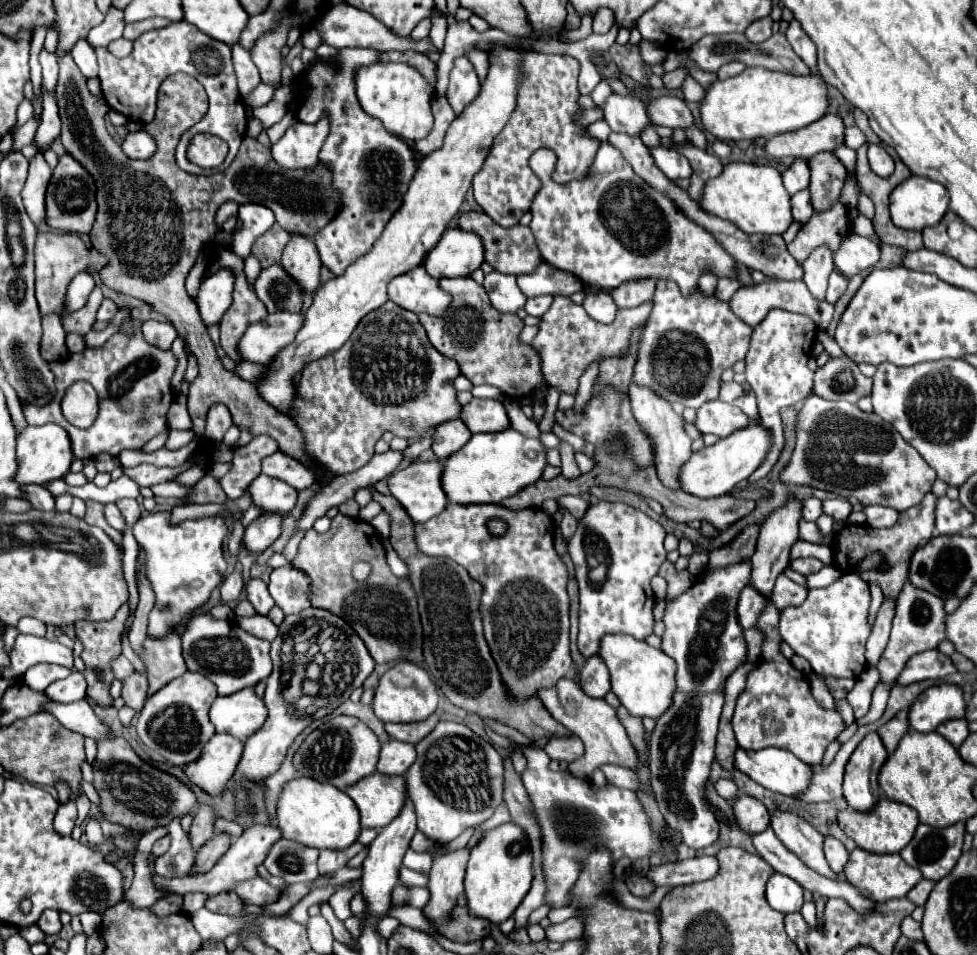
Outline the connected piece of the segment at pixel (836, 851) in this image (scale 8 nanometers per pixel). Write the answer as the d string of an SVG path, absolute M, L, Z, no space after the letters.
M826 837L824 839L824 855L834 873L842 873L846 861L848 861L848 851L846 847L836 839L836 837Z

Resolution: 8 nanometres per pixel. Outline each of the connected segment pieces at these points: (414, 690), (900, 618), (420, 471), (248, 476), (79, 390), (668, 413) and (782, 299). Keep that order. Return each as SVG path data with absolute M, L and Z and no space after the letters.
M398 661L394 667L390 667L382 677L376 687L374 695L374 713L382 721L392 721L392 723L414 723L414 721L424 721L436 711L438 705L438 689L430 677L430 673L408 661Z
M910 581L904 583L904 587L896 599L896 617L892 623L890 641L884 649L884 657L880 657L880 661L878 661L878 671L882 675L882 681L886 681L886 683L894 681L912 655L926 651L926 649L934 649L934 647L938 647L940 641L946 639L944 617L948 617L948 613L944 609L944 599L940 599L924 589L916 589Z
M410 463L406 469L400 469L388 477L390 495L404 507L414 523L424 523L446 507L448 499L440 485L442 463Z
M264 435L252 439L248 445L236 447L232 457L232 469L220 479L220 485L226 491L226 495L230 499L242 497L246 487L260 475L262 459L274 451L278 451L276 441Z
M78 381L68 387L62 399L62 413L68 423L78 429L88 429L98 415L98 395L90 383Z
M634 381L628 385L628 395L632 401L632 411L634 417L638 419L640 427L652 437L654 447L656 447L656 471L658 477L662 481L662 485L668 485L670 489L680 489L680 483L676 481L676 477L680 477L680 465L684 465L684 461L688 461L688 457L692 455L690 451L690 439L682 429L682 415L676 415L670 407L668 401L664 401L658 393L652 393L652 389L644 389L642 385L636 385Z
M762 281L760 285L752 285L752 287L740 287L736 291L736 295L730 299L730 307L732 311L748 325L756 325L760 323L770 309L776 309L776 307L782 307L786 311L794 311L794 313L804 313L804 315L810 315L814 319L814 323L818 325L820 331L826 331L826 327L830 325L832 321L832 313L834 313L834 307L826 301L818 303L814 301L814 297L810 295L810 291L806 289L806 285L802 281Z

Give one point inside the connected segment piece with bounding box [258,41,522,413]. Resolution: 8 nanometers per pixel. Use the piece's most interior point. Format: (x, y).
(443, 177)

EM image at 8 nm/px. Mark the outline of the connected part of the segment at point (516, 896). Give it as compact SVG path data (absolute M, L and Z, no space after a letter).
M504 823L496 829L486 831L478 845L472 847L464 877L464 895L468 899L470 913L496 925L506 921L526 897L530 879L534 879L532 851L526 833L520 831L520 825Z

